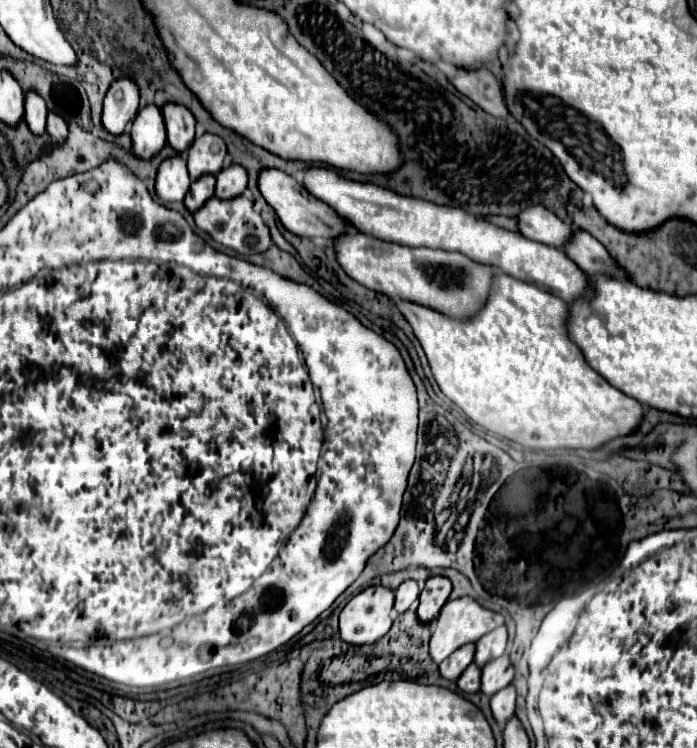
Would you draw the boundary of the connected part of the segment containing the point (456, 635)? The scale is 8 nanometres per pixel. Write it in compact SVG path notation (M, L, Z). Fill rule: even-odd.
M471 597L451 599L451 601L445 603L445 607L441 609L441 613L435 621L435 629L433 629L433 635L431 635L431 641L429 641L429 655L435 663L441 663L443 659L447 659L459 647L479 641L479 637L497 629L499 625L503 625L503 615L501 613L495 613L495 611L489 611L489 609L481 607Z

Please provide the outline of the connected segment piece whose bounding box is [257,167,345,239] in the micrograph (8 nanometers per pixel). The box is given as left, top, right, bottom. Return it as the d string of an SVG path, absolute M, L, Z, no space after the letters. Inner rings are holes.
M261 169L259 177L257 177L257 187L259 193L263 195L263 199L267 201L267 205L277 213L279 221L283 223L283 227L295 235L305 235L305 237L325 237L325 239L335 239L339 237L339 233L343 233L343 225L345 221L333 211L329 209L325 203L317 201L315 197L311 197L293 177L285 175L279 169Z

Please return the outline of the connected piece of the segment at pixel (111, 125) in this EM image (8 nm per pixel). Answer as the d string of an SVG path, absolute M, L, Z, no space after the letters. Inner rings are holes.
M119 79L111 85L103 101L103 127L111 135L121 135L127 123L135 119L139 107L137 85L129 79Z

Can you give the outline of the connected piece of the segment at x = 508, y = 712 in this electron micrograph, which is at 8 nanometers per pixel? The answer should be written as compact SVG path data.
M507 685L505 689L501 689L499 693L491 697L491 713L497 725L503 729L515 713L515 687L513 685Z

